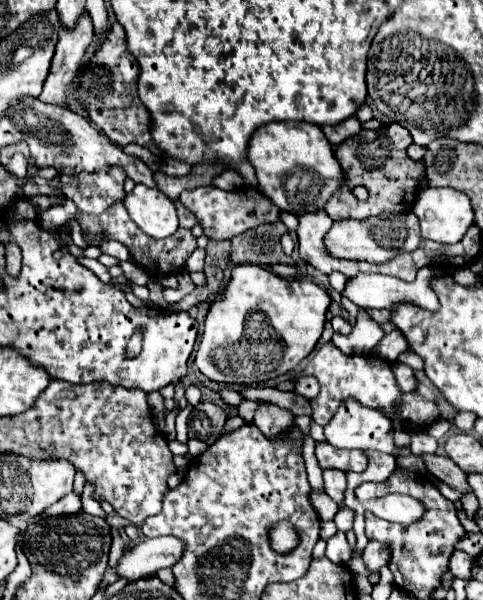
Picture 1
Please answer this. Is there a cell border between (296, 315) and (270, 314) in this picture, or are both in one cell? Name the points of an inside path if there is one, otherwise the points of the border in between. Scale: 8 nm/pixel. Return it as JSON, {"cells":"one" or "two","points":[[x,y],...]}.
{"cells":"one","points":[[283,320]]}

